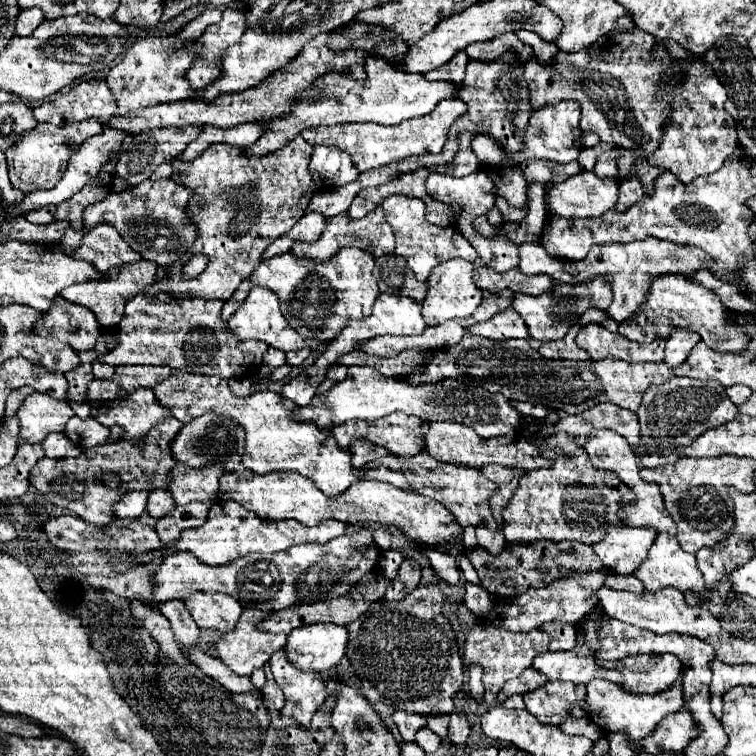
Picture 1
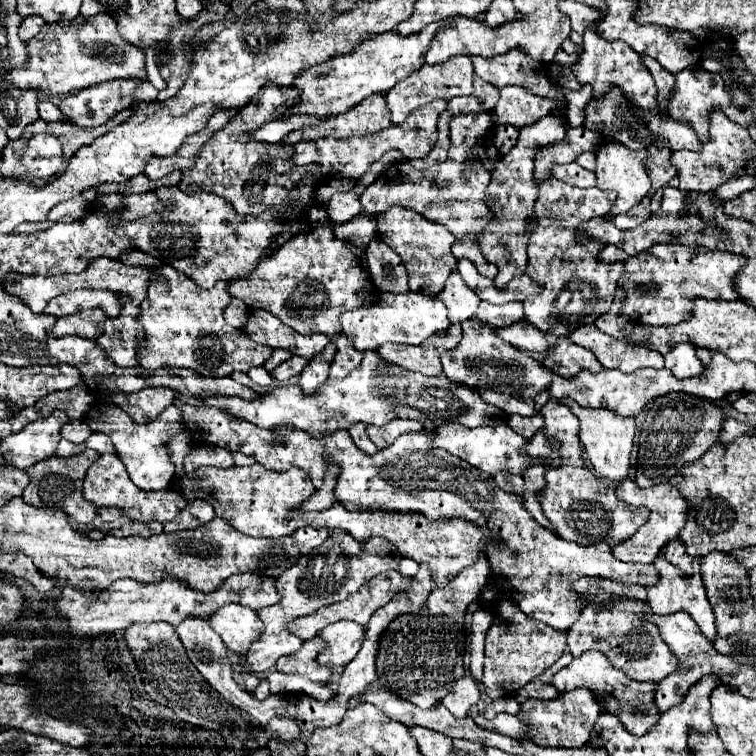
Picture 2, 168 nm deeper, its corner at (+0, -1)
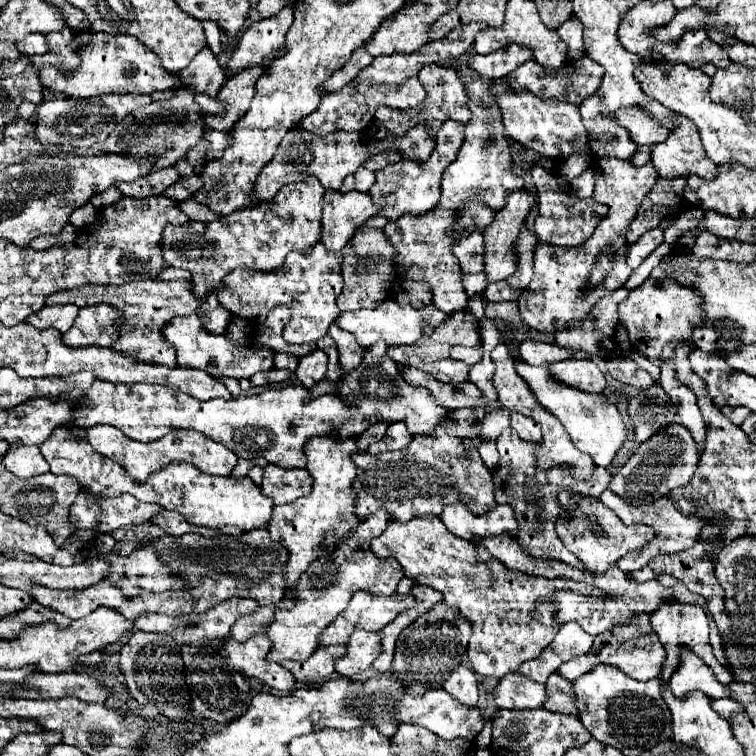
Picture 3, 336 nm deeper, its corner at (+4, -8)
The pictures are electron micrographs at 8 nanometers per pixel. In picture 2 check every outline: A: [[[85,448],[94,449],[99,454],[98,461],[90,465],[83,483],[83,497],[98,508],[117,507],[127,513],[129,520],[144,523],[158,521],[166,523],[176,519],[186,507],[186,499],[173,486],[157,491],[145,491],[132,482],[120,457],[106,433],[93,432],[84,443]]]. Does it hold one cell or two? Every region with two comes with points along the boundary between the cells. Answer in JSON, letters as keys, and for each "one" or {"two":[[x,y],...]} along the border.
{"A":"one"}

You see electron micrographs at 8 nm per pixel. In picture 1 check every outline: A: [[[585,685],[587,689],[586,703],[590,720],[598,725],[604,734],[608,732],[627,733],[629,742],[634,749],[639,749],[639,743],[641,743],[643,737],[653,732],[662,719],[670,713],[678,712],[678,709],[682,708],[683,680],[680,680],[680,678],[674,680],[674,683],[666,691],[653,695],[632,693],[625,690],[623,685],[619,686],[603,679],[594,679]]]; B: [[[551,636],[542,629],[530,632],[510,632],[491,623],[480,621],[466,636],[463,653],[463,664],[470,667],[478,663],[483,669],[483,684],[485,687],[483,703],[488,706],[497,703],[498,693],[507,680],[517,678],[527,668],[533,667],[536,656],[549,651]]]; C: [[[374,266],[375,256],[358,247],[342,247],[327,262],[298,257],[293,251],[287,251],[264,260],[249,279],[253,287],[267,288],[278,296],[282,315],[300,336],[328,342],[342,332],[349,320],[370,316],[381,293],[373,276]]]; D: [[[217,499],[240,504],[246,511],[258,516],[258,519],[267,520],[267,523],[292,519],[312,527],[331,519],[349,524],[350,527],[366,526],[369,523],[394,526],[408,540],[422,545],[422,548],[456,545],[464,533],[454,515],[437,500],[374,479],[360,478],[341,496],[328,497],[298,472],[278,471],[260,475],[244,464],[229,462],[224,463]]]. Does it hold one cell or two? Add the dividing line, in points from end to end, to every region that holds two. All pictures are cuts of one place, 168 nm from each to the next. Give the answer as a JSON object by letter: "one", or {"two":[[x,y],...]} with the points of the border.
{"A":"one","B":"one","C":"one","D":"one"}

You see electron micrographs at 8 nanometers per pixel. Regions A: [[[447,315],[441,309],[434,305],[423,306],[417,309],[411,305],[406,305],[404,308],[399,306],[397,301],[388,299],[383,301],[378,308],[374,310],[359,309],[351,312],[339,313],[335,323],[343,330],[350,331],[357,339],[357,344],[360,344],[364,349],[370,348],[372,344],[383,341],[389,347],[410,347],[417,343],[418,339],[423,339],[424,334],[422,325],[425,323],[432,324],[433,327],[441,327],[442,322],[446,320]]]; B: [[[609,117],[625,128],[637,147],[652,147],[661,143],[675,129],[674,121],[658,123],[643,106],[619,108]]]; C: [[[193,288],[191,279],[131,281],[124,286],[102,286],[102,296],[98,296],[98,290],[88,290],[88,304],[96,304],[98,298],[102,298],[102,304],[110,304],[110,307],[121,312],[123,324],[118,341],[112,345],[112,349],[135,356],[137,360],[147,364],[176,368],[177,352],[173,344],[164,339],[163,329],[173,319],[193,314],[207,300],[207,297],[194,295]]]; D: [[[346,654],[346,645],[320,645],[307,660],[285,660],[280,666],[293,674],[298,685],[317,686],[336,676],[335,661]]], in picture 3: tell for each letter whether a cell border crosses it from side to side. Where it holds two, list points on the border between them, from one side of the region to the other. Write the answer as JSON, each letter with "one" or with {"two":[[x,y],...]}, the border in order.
{"A":"one","B":"one","C":"one","D":"one"}

